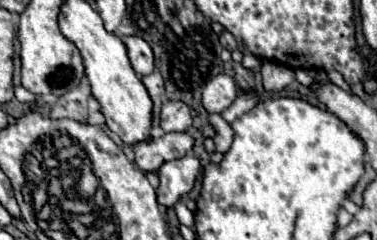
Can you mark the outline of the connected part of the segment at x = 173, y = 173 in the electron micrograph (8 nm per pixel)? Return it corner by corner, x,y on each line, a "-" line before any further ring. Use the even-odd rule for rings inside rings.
185,155
181,159
169,161
159,169
159,187
157,201
165,209
173,209
179,199
187,197
195,187
195,181
201,177
201,163
195,155

